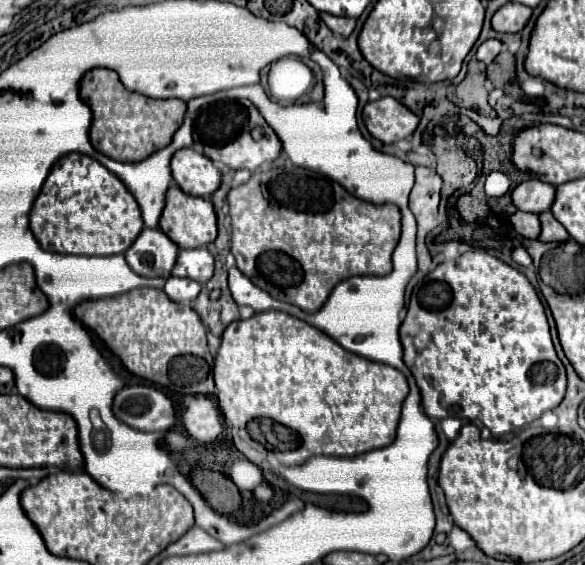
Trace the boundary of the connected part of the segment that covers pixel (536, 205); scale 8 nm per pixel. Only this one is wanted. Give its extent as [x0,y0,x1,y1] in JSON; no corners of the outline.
[512,179,554,213]

